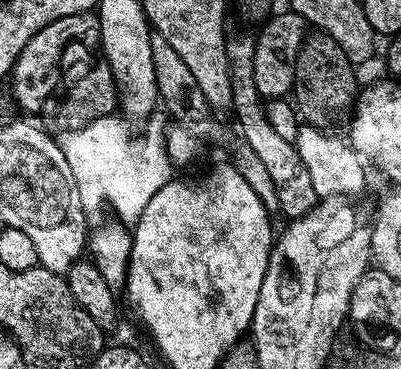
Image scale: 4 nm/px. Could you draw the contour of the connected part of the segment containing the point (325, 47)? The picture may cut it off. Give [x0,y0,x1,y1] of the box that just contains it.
[293,30,360,130]

